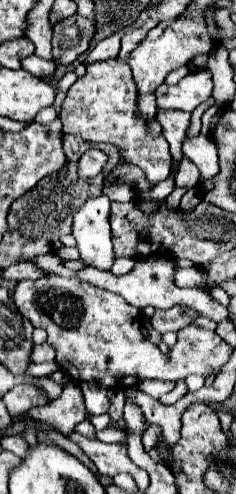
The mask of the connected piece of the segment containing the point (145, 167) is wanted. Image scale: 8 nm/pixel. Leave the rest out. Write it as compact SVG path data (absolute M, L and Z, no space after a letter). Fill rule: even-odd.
M117 59L97 61L86 66L85 76L69 88L61 106L61 122L65 134L81 136L87 142L109 142L121 148L121 154L137 164L149 178L149 184L165 180L171 172L169 142L163 136L147 136L147 124L137 120L137 90L131 72L123 70Z

